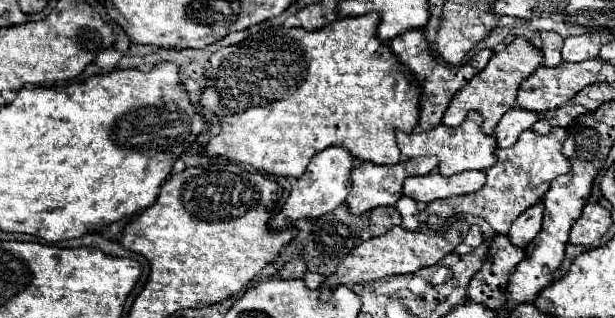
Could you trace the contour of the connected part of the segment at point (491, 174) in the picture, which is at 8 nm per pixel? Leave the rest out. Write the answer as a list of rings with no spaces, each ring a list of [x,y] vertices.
[[[552,127],[548,135],[536,135],[536,131],[528,129],[520,135],[518,143],[508,149],[498,149],[498,163],[486,171],[486,185],[472,193],[452,197],[450,201],[438,199],[426,207],[426,211],[434,217],[448,219],[456,213],[470,213],[488,219],[498,235],[506,235],[510,231],[512,221],[524,213],[528,207],[542,201],[544,193],[550,189],[550,183],[558,177],[568,173],[570,161],[562,155],[562,143],[566,141],[566,129]]]

